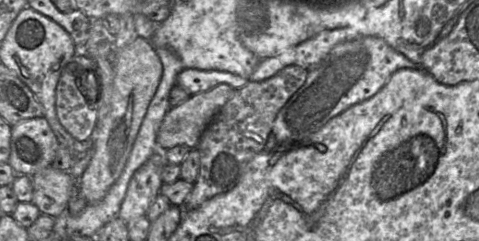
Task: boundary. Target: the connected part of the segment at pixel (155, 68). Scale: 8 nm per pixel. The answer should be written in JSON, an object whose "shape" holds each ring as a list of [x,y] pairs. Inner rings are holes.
{"shape":[[[138,36],[122,49],[115,50],[113,88],[104,88],[99,100],[98,118],[91,138],[94,140],[94,155],[78,182],[88,204],[100,202],[120,177],[127,163],[148,106],[154,97],[162,77],[162,63],[151,41]]]}

